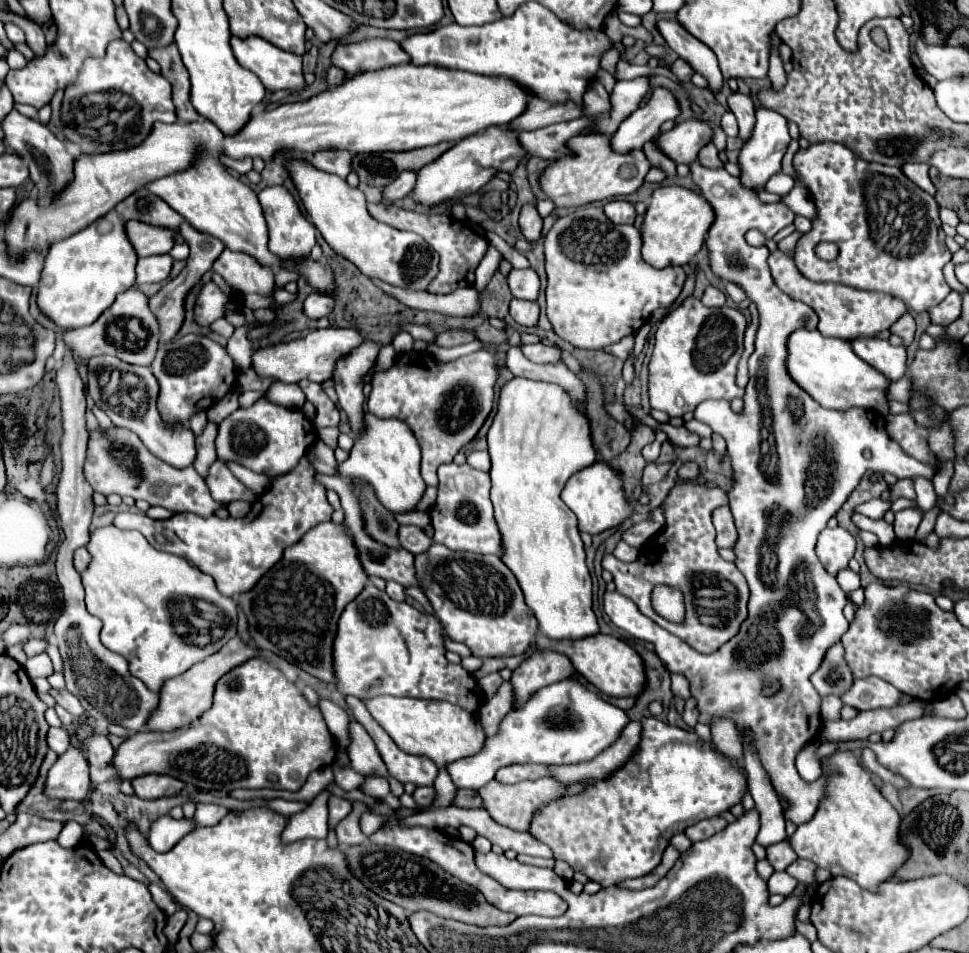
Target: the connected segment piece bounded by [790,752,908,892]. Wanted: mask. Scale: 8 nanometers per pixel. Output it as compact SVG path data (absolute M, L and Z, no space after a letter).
M852 752L834 754L822 768L826 776L834 776L828 780L826 800L812 820L796 828L790 838L792 848L800 858L812 860L820 868L838 868L862 888L878 892L878 886L894 878L896 870L908 860L908 848L900 842L900 814L876 790Z

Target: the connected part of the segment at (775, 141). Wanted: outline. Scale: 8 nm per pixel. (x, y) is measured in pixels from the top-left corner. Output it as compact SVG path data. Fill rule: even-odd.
M758 108L756 110L756 126L754 132L750 136L750 140L742 146L740 150L740 168L742 168L742 184L748 188L756 188L768 182L768 178L776 172L780 172L780 164L782 158L788 150L790 144L790 134L788 134L788 120L778 114L776 110L768 110L768 108Z

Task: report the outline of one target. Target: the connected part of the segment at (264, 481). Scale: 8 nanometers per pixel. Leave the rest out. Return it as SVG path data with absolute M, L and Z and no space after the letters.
M226 462L226 466L232 470L232 474L242 482L246 484L250 490L254 490L256 494L262 494L266 488L268 488L268 476L264 474L256 474L252 470L246 470L244 466L238 466L236 462Z

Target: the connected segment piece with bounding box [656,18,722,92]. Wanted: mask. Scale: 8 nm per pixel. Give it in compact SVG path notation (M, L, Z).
M662 18L656 22L656 28L664 36L666 44L676 54L680 54L680 58L684 58L696 72L708 78L710 92L716 92L722 86L722 80L720 80L722 74L718 68L718 60L714 58L714 52L706 44L690 36L690 32L676 18L670 18L670 20Z

